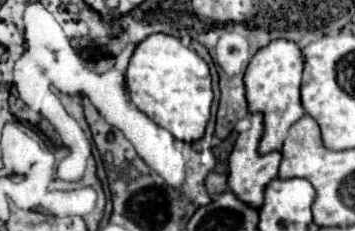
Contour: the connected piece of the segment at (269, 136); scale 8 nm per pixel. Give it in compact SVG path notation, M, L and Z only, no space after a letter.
M275 39L253 55L253 59L245 71L245 85L247 85L249 111L251 113L259 111L265 115L265 133L263 133L263 141L259 145L261 153L281 149L289 127L305 115L303 105L301 105L303 69L305 69L305 55L303 55L301 47L289 39Z

